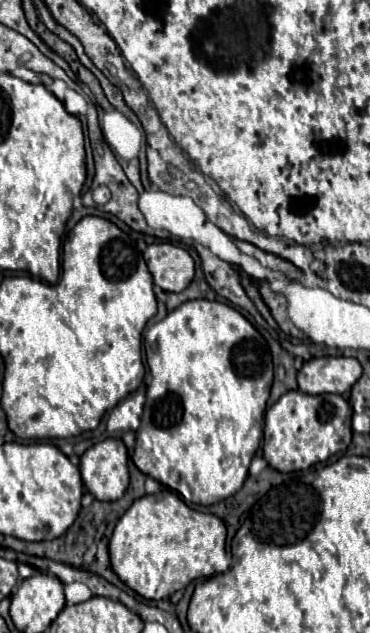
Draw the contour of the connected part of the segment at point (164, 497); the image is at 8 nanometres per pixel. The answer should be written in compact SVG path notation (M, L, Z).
M173 491L145 495L125 511L109 541L111 567L119 579L145 599L165 599L185 589L199 577L211 577L229 569L225 551L225 523L211 513L201 513L183 503Z

